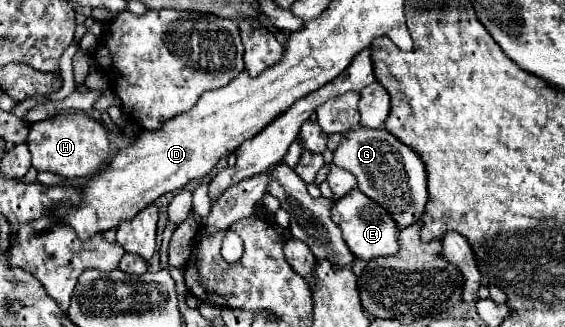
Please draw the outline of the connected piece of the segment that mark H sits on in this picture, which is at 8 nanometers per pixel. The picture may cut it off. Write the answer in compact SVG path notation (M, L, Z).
M59 113L47 121L33 123L29 127L27 147L31 151L31 165L37 171L49 171L65 179L89 179L111 159L111 145L103 123L85 113Z

